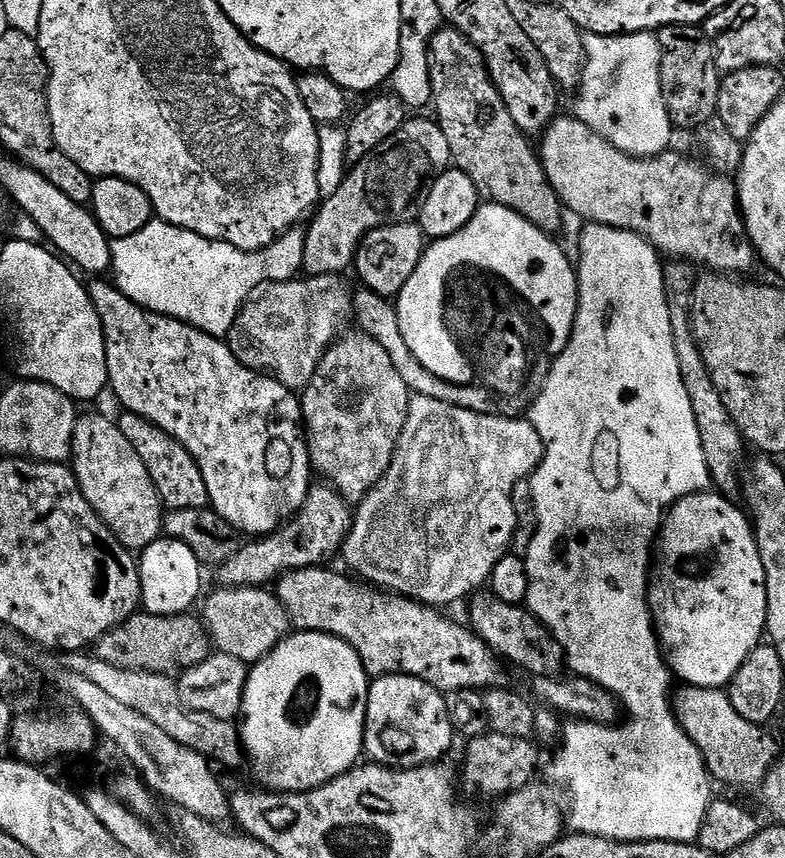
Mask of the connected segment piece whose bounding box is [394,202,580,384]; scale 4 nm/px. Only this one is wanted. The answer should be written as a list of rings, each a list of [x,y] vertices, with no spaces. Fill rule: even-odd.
[[[484,202],[465,228],[441,240],[433,239],[425,247],[417,269],[394,300],[402,338],[406,338],[406,346],[410,346],[414,358],[418,358],[430,374],[438,374],[438,378],[455,384],[471,384],[474,380],[468,356],[462,354],[458,342],[452,341],[448,332],[444,332],[444,324],[440,320],[444,276],[448,276],[448,268],[452,268],[452,264],[460,264],[460,260],[476,260],[476,264],[488,264],[488,268],[504,272],[504,276],[508,276],[508,280],[512,280],[512,284],[516,284],[516,288],[520,288],[520,292],[540,308],[540,316],[548,320],[548,328],[552,328],[552,348],[566,350],[574,330],[574,318],[578,314],[580,284],[576,280],[573,261],[572,264],[568,261],[556,238],[522,214],[501,204]]]

